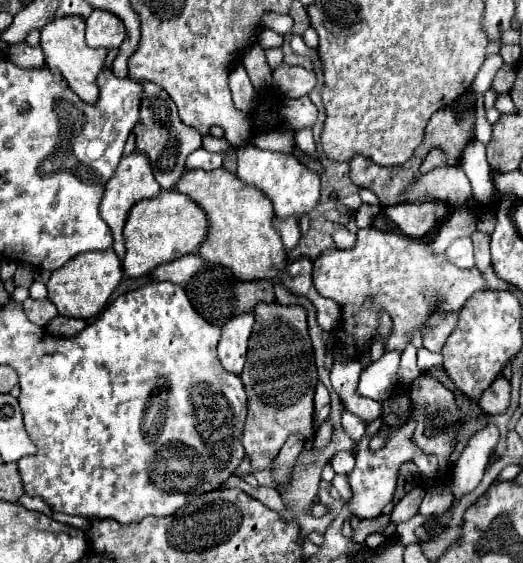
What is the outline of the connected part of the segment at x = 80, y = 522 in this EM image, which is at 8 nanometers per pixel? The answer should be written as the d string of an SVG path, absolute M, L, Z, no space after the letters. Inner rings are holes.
M52 513L52 517L60 523L68 523L68 525L74 525L74 527L88 531L88 521L84 517L72 517L72 515L64 515L64 513Z

